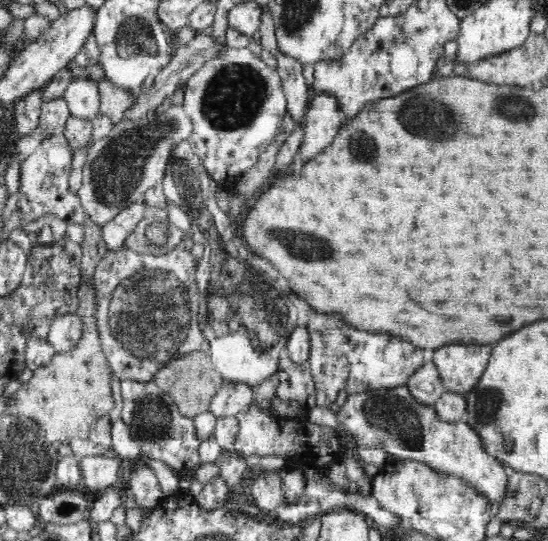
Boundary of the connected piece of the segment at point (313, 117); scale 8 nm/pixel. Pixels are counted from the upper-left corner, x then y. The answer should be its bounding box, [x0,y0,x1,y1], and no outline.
[299,94,342,165]

